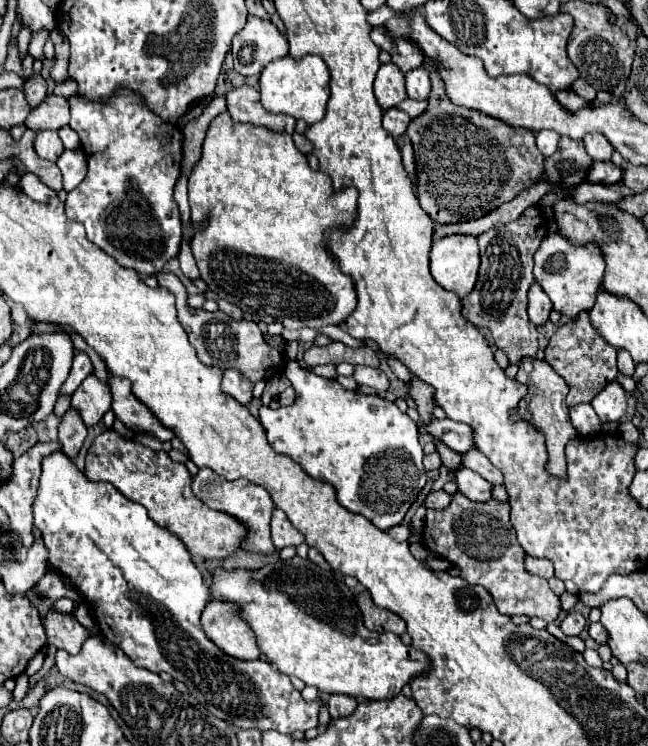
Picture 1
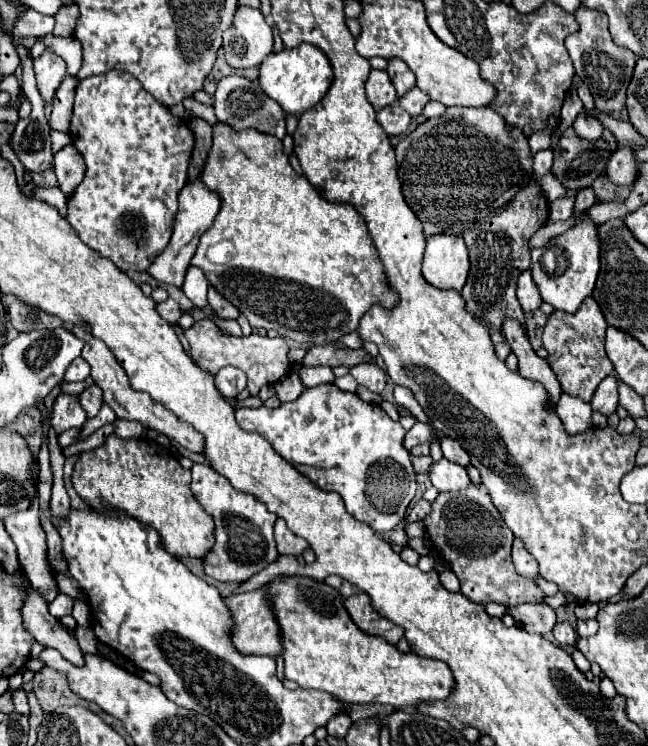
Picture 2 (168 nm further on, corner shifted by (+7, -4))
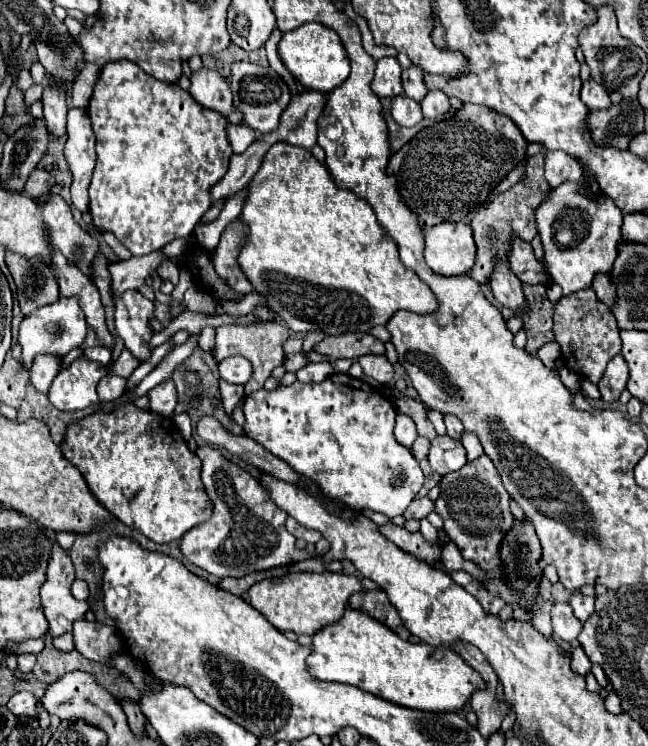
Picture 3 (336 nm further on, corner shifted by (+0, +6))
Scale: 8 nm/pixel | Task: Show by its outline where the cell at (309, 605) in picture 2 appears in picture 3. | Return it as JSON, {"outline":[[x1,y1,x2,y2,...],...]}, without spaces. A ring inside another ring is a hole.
{"outline":[[346,608,344,616,338,620,338,624,330,624,322,628,312,638,312,654,308,656,308,670,314,678,326,680,326,682,340,682,350,684,356,688,362,688,364,692,370,692,378,698,384,698,388,702,394,702,404,708,422,710,422,712,460,712,470,696,476,690,484,690,486,682,472,670,462,656,458,656,450,646,430,646,430,644,412,644,402,640,398,634,394,634,390,628,382,626,378,620]]}

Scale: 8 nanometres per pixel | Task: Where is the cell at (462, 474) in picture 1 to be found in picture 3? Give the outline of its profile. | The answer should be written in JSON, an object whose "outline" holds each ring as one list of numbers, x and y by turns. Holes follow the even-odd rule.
{"outline":[[436,436,430,442,428,462,440,476,462,468,466,464,466,452,462,442,450,436]]}

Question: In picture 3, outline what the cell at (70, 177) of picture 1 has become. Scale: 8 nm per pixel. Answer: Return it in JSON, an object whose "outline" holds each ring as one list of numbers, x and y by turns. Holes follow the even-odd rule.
{"outline":[[80,108,68,110,68,140,66,140,64,156,74,176,74,182,70,188,72,204,80,212,88,208,88,186,92,180,94,164,96,164,94,142,96,142,96,136,92,132,88,112]]}

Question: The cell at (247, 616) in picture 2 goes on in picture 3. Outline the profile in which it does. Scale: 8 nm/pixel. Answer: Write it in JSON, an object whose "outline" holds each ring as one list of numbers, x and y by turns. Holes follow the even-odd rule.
{"outline":[[320,572,320,574,286,574,282,578,270,578,254,584,248,590,248,602,266,616,278,630,292,630,296,634,316,634,330,622,338,622,348,606,348,598,354,592,362,592,358,576,342,572]]}

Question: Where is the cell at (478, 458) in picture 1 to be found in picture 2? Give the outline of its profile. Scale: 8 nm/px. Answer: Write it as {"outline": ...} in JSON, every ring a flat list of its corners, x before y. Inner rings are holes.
{"outline":[[443,436,441,442,443,442,441,448,443,448,443,454,445,454,447,460,451,460,451,462,455,462,455,464,461,464,463,468,469,468,469,466,471,466,469,456,467,456,467,452,461,448,459,442,455,442,455,440,447,438,447,436]]}

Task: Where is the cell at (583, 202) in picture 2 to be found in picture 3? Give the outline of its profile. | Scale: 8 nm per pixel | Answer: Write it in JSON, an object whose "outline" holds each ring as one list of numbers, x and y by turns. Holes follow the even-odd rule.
{"outline":[[564,182,554,188,546,202,536,208,536,228,544,244,544,260,548,274,562,288,564,294,572,294,592,286,596,272,610,272,618,256,618,242,622,238,622,210,606,198,606,202,590,202,584,194,578,194,578,184]]}

